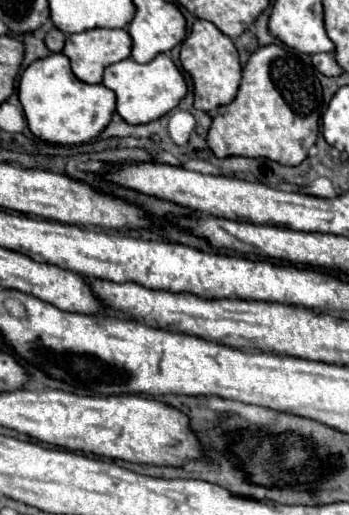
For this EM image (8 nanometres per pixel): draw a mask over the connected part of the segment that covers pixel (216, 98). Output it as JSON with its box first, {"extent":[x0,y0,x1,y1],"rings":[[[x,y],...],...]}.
{"extent":[180,19,240,111],"rings":[[[196,19],[192,25],[190,35],[182,43],[180,51],[180,63],[184,71],[190,75],[194,83],[194,107],[200,111],[214,111],[220,105],[228,105],[240,85],[240,61],[238,61],[238,51],[228,35],[224,35],[214,23]]]}

